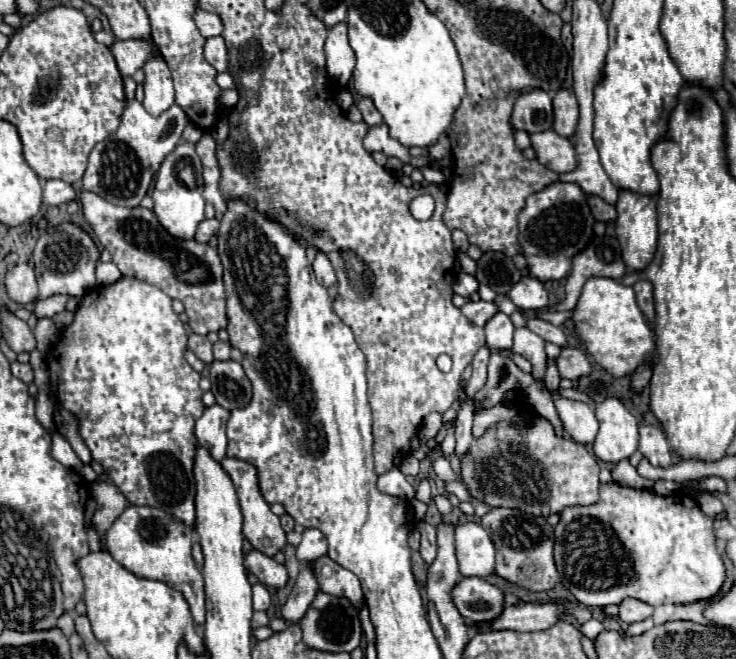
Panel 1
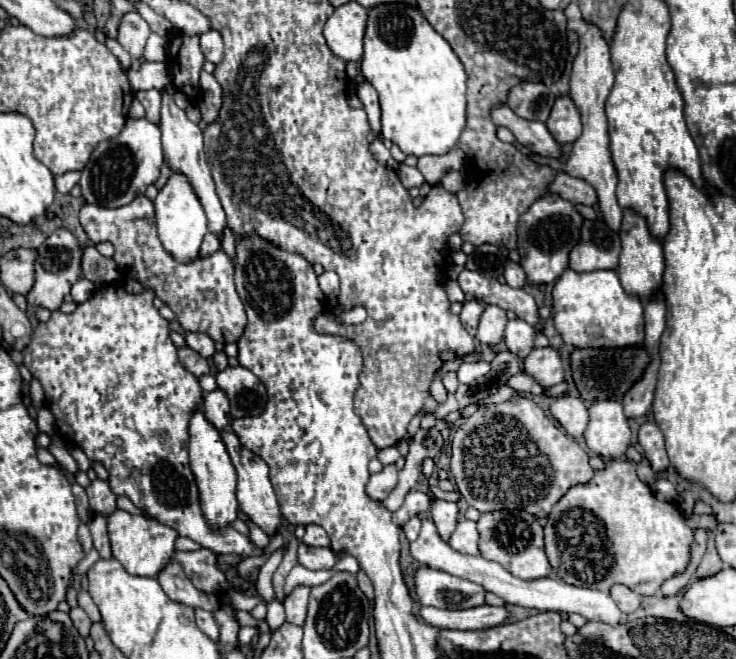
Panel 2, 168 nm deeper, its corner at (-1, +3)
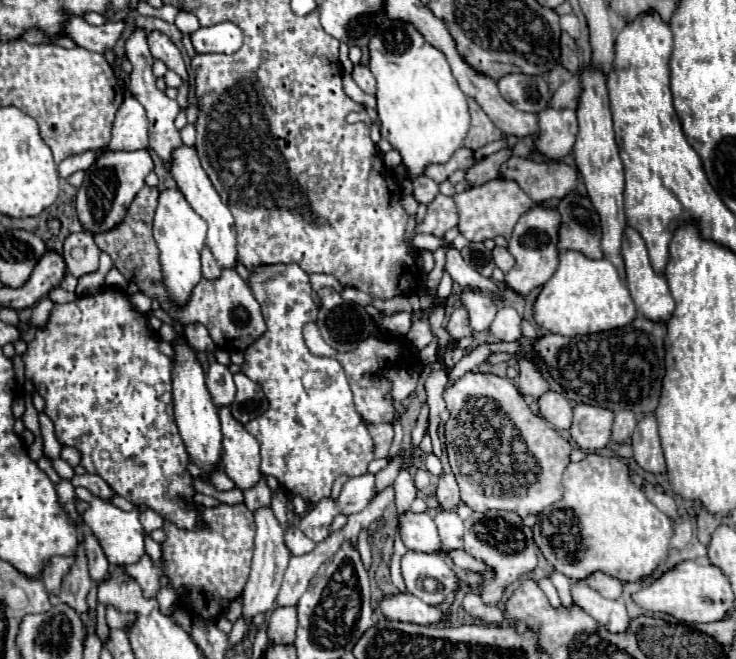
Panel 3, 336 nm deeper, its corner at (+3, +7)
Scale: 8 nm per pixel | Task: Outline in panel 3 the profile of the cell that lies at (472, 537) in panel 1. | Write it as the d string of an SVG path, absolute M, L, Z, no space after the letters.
M438 511L434 515L434 523L438 527L438 535L442 541L442 547L446 551L452 549L462 549L462 533L464 533L464 523L456 515L456 511Z

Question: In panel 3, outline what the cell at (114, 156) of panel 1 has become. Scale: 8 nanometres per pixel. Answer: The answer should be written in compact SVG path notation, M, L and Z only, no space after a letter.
M146 149L142 151L106 151L96 163L86 171L84 183L78 189L76 197L76 213L82 227L92 233L106 233L112 231L116 225L124 221L124 215L134 201L136 193L144 187L146 175L154 169L152 157Z

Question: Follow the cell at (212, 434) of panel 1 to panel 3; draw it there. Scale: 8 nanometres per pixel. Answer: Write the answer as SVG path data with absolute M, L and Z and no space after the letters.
M212 363L208 373L206 373L206 385L210 389L212 401L216 407L224 407L230 405L236 397L236 387L232 381L232 373L228 367L220 365L220 363Z

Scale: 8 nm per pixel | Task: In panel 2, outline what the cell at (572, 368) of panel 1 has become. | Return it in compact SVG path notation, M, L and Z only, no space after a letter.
M554 347L532 349L524 359L524 371L544 387L552 387L564 379L562 357Z

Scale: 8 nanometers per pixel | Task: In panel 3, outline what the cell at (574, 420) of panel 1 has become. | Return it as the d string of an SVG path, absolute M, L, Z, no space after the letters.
M546 391L540 399L538 399L538 409L540 415L552 423L556 429L570 429L572 423L572 403L554 391Z

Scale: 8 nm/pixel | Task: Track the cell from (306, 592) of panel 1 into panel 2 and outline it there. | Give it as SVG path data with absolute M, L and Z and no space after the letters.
M298 585L286 599L286 621L294 625L304 625L306 619L306 607L308 607L308 597L310 597L310 587L308 585Z

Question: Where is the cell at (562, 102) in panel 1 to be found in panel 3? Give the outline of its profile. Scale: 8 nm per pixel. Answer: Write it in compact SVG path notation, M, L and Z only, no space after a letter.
M548 107L538 115L538 137L534 145L550 161L560 161L572 151L576 135L578 135L576 111L572 109L556 111Z

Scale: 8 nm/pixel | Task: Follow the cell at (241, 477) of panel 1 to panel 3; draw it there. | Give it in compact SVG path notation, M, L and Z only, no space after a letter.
M220 407L218 411L222 423L222 457L220 463L226 475L236 483L238 489L250 489L260 473L260 445L258 441L244 429L240 421L236 421L230 413L230 407Z

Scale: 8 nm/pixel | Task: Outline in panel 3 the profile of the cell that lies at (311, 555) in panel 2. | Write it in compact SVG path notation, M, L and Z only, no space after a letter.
M288 523L286 531L284 531L284 541L286 541L286 547L290 549L290 553L294 555L304 555L304 553L310 553L314 549L314 541L310 541L300 529L298 525L294 523Z

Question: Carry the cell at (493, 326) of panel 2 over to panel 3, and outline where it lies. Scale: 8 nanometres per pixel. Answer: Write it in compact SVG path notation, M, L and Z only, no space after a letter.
M464 289L460 293L460 301L462 301L462 307L468 311L472 331L486 331L496 313L496 305L492 303L492 299L480 291Z

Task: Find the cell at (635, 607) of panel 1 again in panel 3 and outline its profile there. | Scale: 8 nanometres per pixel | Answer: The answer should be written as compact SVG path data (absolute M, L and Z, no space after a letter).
M600 571L588 575L588 577L582 579L580 583L586 583L588 587L596 589L596 591L598 591L602 597L606 597L606 599L618 599L618 597L622 595L622 589L624 589L622 581L618 581L618 579L610 577L610 575L604 575L604 573L600 573Z

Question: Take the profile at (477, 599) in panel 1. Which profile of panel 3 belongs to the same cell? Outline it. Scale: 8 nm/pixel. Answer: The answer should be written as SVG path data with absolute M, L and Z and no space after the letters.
M406 551L402 557L402 577L408 593L428 605L438 605L444 597L460 587L458 577L438 553Z

